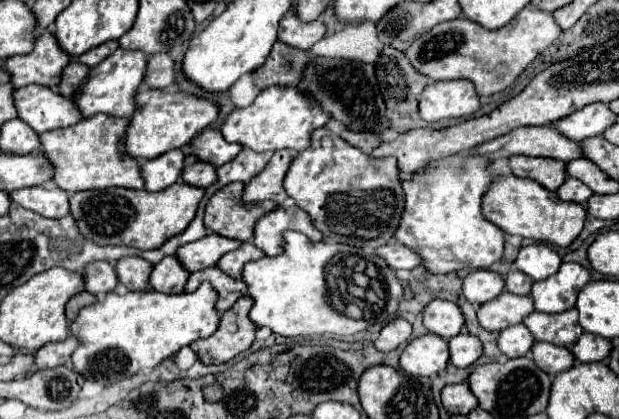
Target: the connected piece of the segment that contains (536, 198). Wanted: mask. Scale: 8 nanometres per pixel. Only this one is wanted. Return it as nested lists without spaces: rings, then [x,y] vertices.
[[[501,175],[493,181],[493,185],[483,197],[483,215],[509,235],[521,235],[533,241],[569,247],[579,237],[585,225],[587,209],[579,203],[563,203],[563,199],[557,199],[555,191],[541,187],[531,179],[521,179],[517,175]]]

